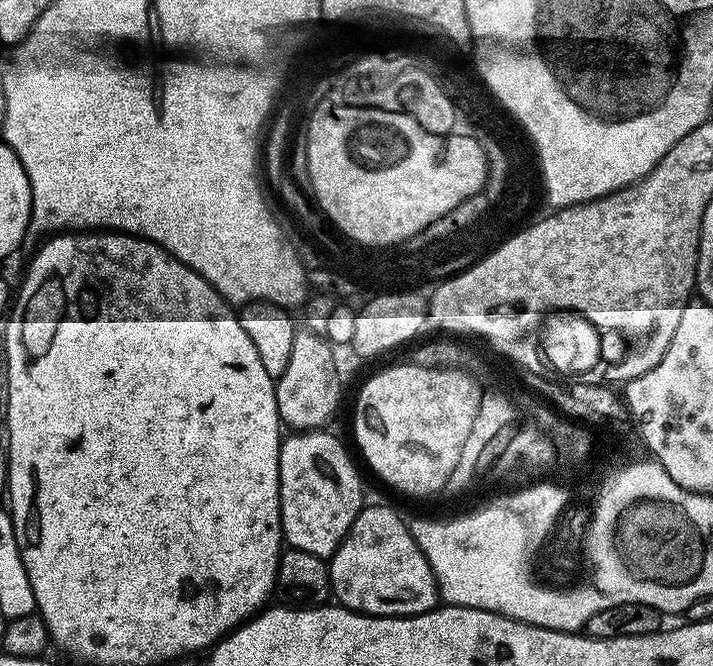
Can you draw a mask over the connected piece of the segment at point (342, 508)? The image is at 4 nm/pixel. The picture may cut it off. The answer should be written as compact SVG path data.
M328 430L317 431L293 431L291 434L285 435L280 441L280 457L278 458L278 478L280 479L280 531L283 539L287 541L291 547L298 550L306 550L306 554L314 554L330 558L338 550L338 546L346 538L346 534L350 530L350 526L354 526L354 518L358 518L360 509L365 507L364 500L364 484L360 481L360 472L356 469L356 464L352 461L350 453L344 449L344 444L336 436L331 436Z

